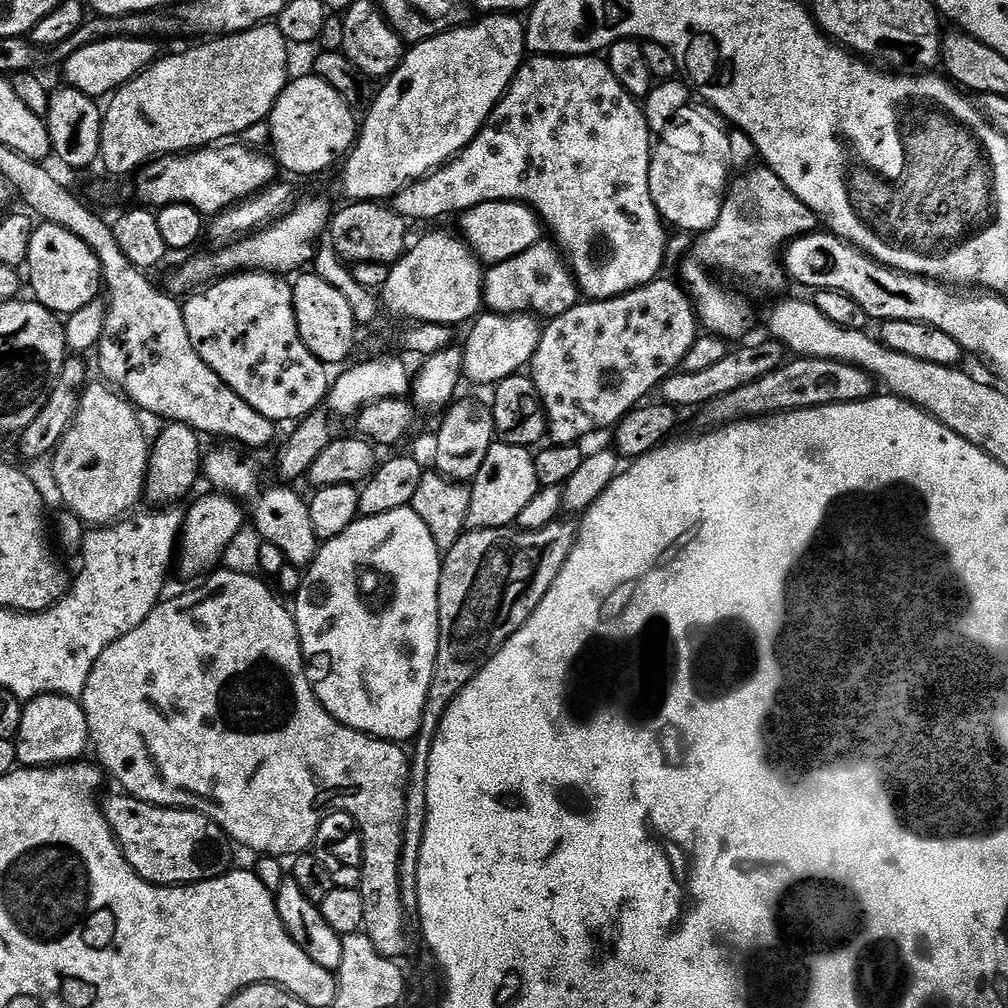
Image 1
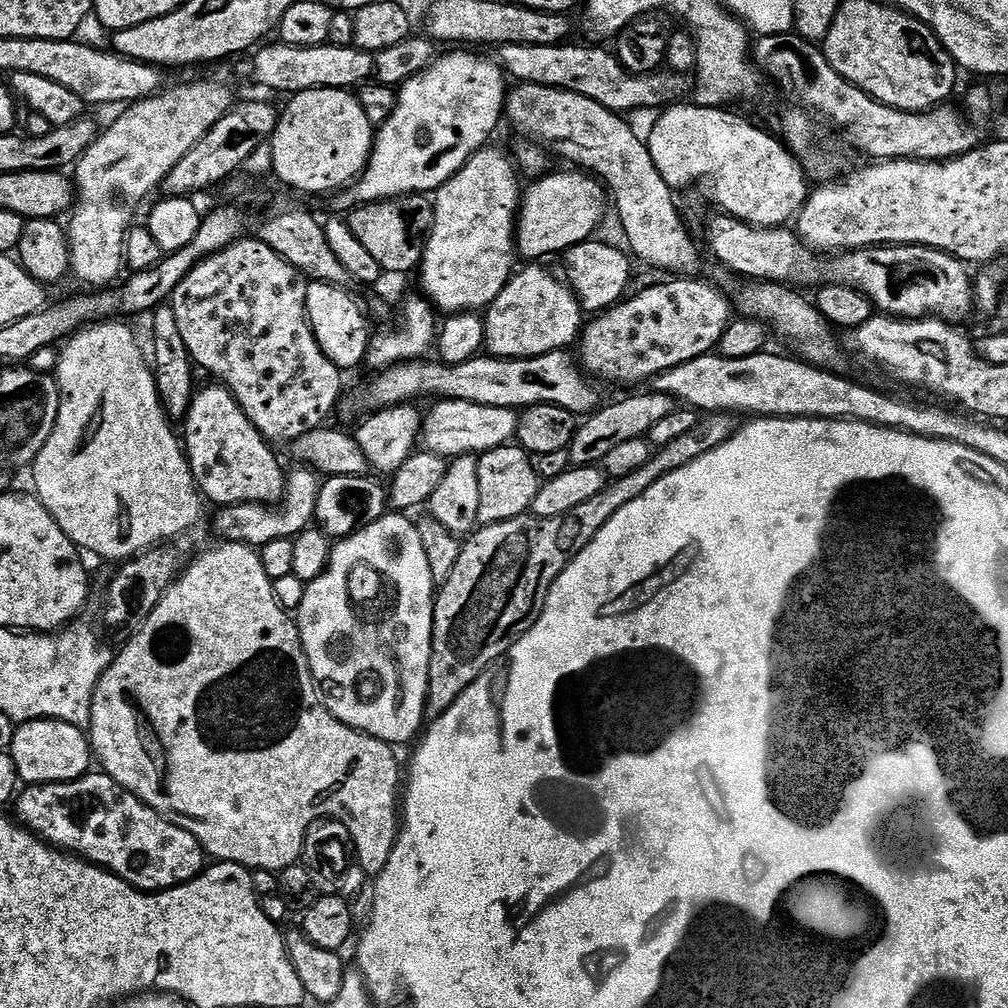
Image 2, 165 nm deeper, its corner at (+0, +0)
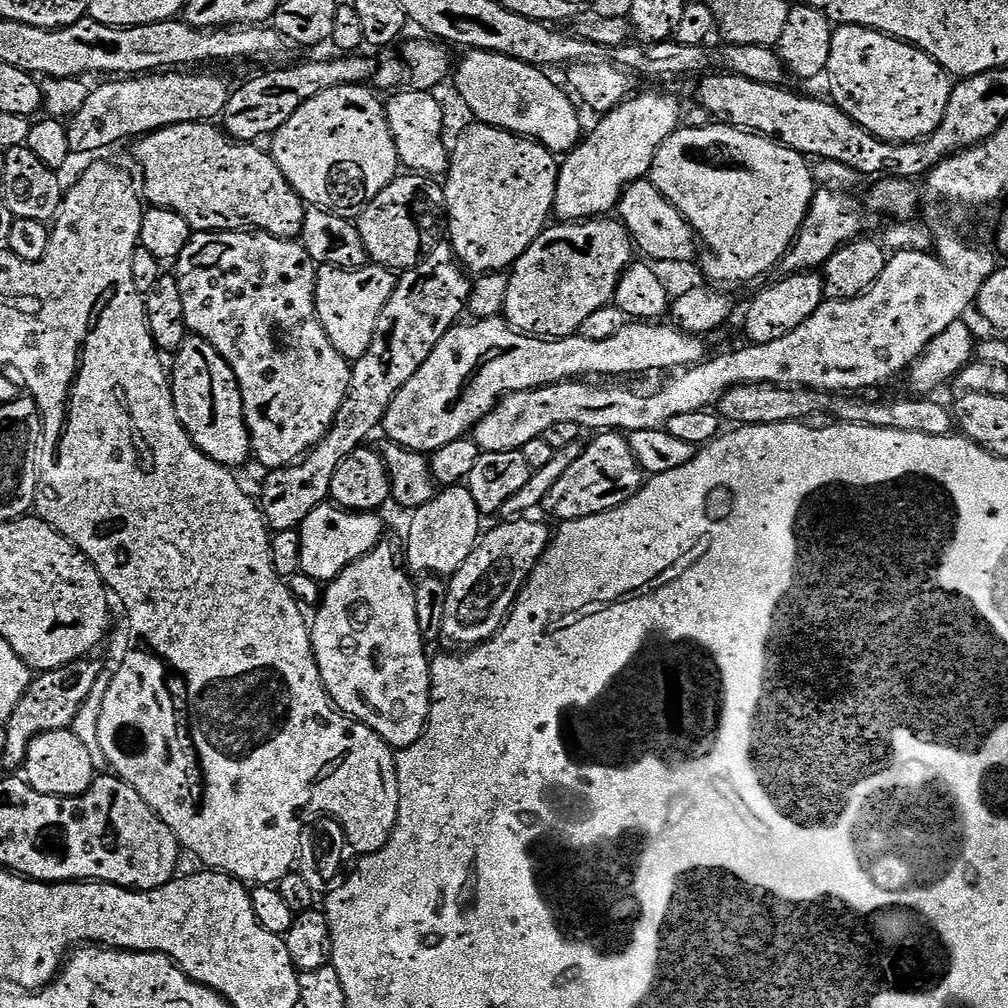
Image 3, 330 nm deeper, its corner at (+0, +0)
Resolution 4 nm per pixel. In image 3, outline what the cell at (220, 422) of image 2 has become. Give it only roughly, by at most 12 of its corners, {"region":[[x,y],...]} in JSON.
{"region":[[200,336],[174,352],[188,437],[239,469],[253,455],[234,370]]}

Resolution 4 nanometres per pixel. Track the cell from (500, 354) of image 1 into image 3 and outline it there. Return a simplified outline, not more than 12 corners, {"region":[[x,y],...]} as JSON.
{"region":[[619,219],[553,223],[512,265],[503,319],[577,335],[633,263]]}

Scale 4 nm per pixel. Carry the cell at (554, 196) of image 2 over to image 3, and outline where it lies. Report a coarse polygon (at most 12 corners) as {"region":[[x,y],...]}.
{"region":[[668,92],[599,117],[563,157],[555,215],[604,218],[681,127]]}

